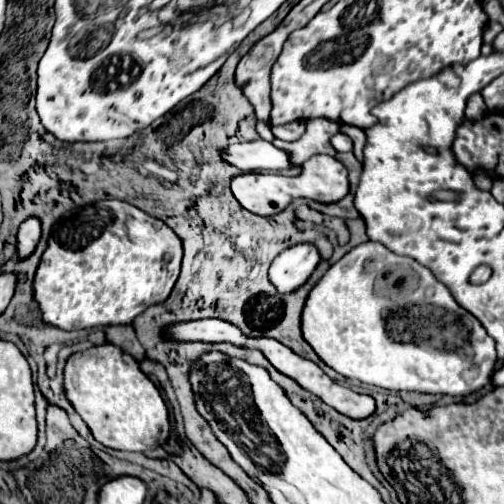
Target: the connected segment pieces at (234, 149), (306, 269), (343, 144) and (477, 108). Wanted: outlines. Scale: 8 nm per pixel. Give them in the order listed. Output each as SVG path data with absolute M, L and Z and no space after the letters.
M264 139L230 145L230 147L226 147L222 157L246 173L250 173L250 171L254 171L254 173L284 171L284 169L292 167L290 153L274 147L272 143L268 143Z
M298 243L278 253L270 265L270 281L278 291L290 293L304 285L320 263L318 249L312 243Z
M344 133L334 135L334 137L330 139L330 143L332 143L332 147L334 147L336 151L352 151L352 141L350 141L350 137L344 135Z
M472 95L468 99L468 105L466 105L466 119L468 121L480 121L482 117L486 115L486 105L484 105L484 99L482 95Z

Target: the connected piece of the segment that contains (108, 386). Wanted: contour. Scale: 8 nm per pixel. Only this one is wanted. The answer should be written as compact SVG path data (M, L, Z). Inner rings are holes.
M104 343L74 353L64 365L64 393L94 439L104 447L148 451L160 447L170 435L168 409L158 387L142 375L138 363L116 345Z

